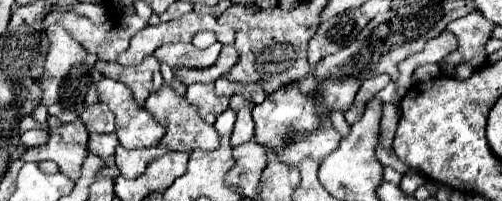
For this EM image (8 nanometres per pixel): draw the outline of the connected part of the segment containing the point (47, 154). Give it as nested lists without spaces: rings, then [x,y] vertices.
[[[50,118],[50,140],[44,146],[30,148],[30,156],[32,158],[24,158],[24,162],[54,160],[62,174],[78,180],[82,162],[88,156],[88,130],[82,120],[64,124],[58,118]]]

